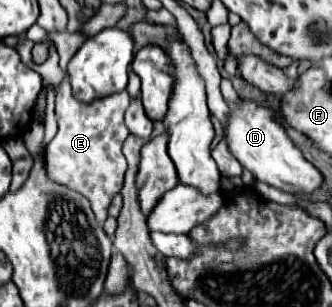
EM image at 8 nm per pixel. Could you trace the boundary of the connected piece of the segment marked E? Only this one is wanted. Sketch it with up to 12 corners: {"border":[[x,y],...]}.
{"border":[[128,91],[56,95],[46,175],[82,193],[98,223],[122,189]]}

